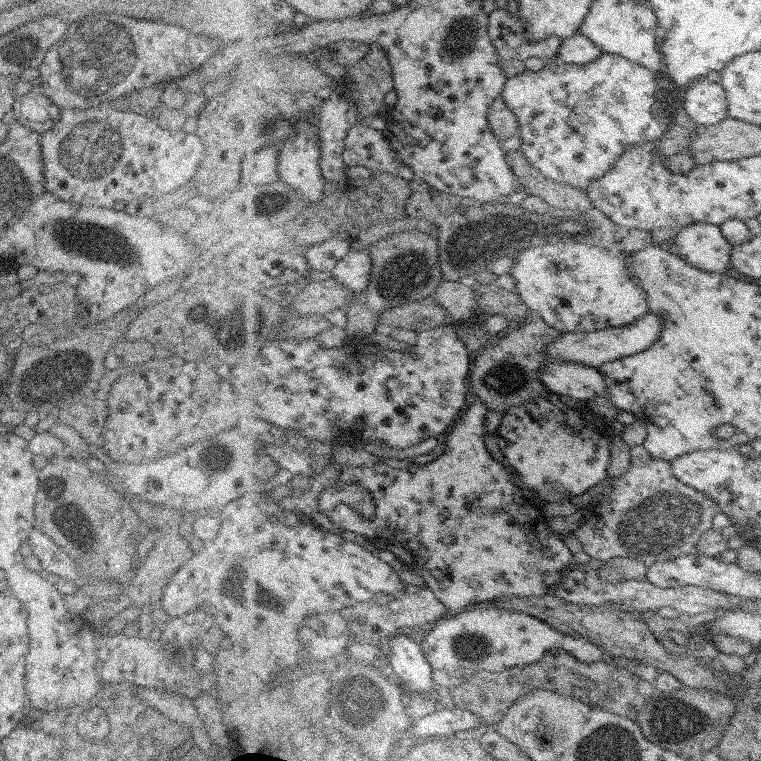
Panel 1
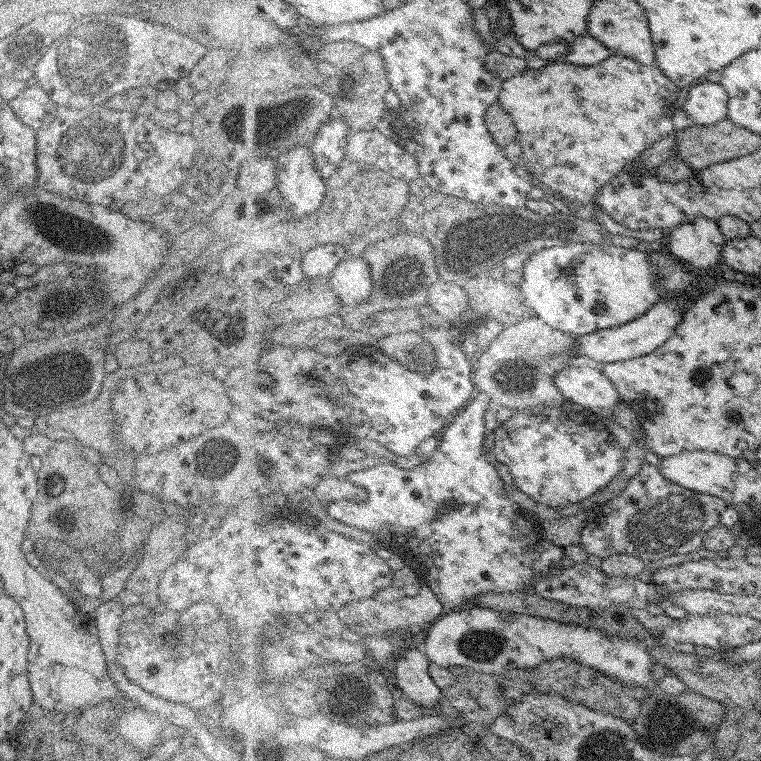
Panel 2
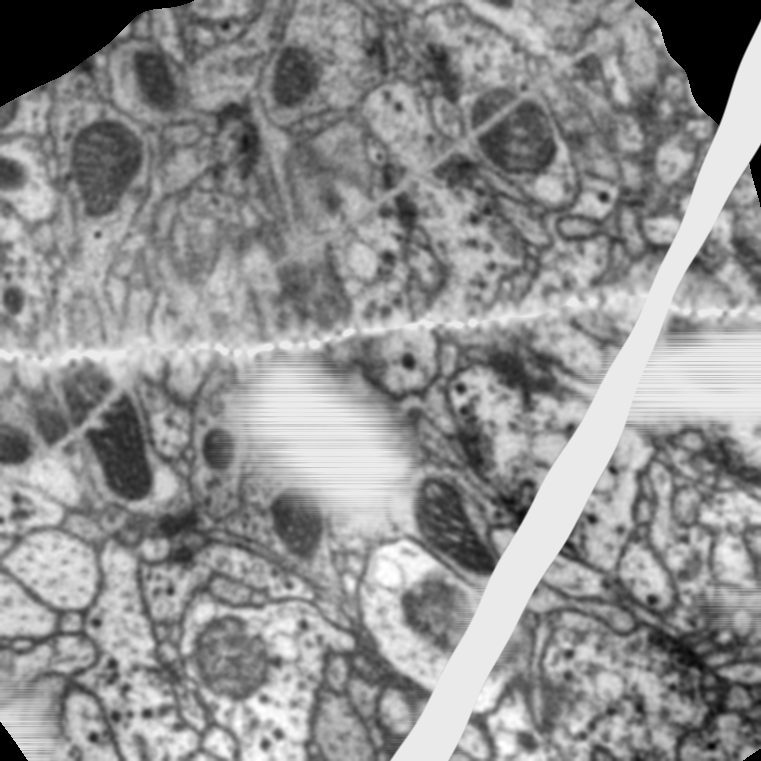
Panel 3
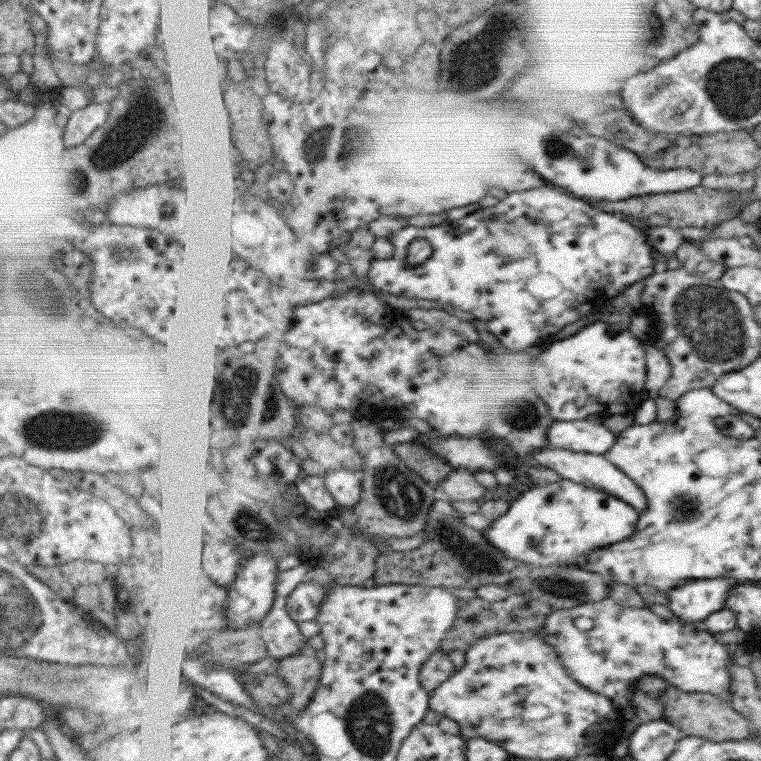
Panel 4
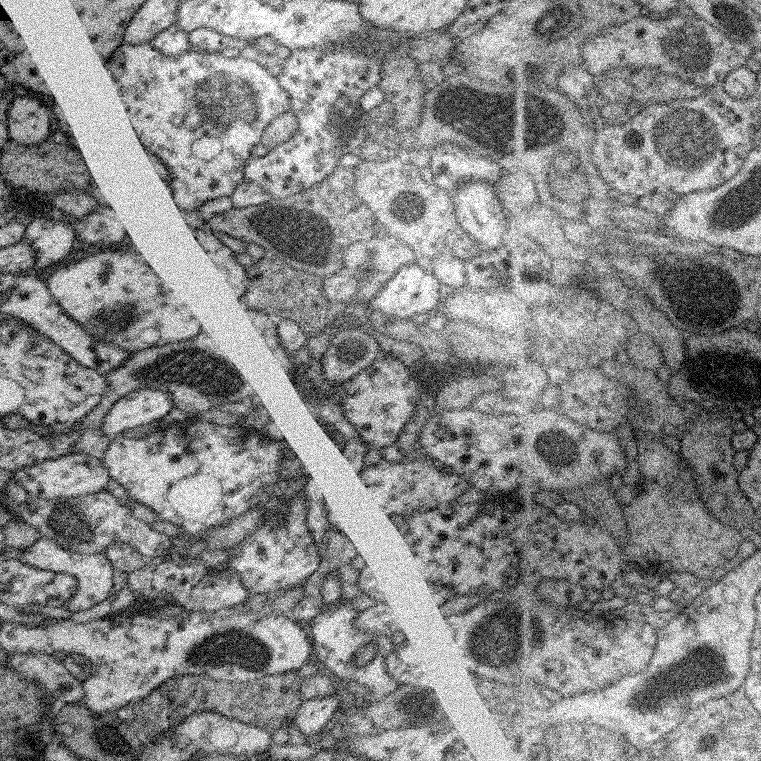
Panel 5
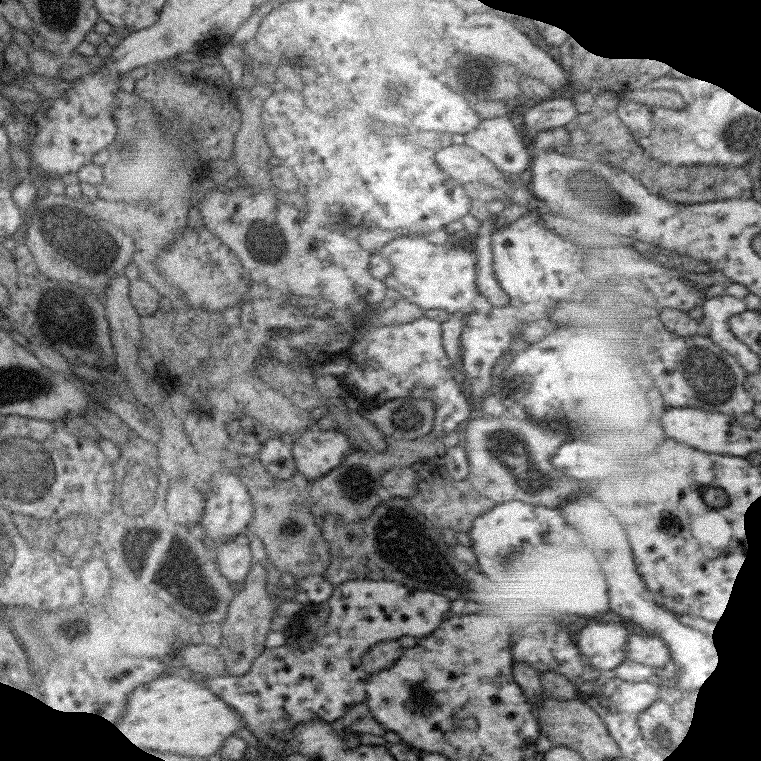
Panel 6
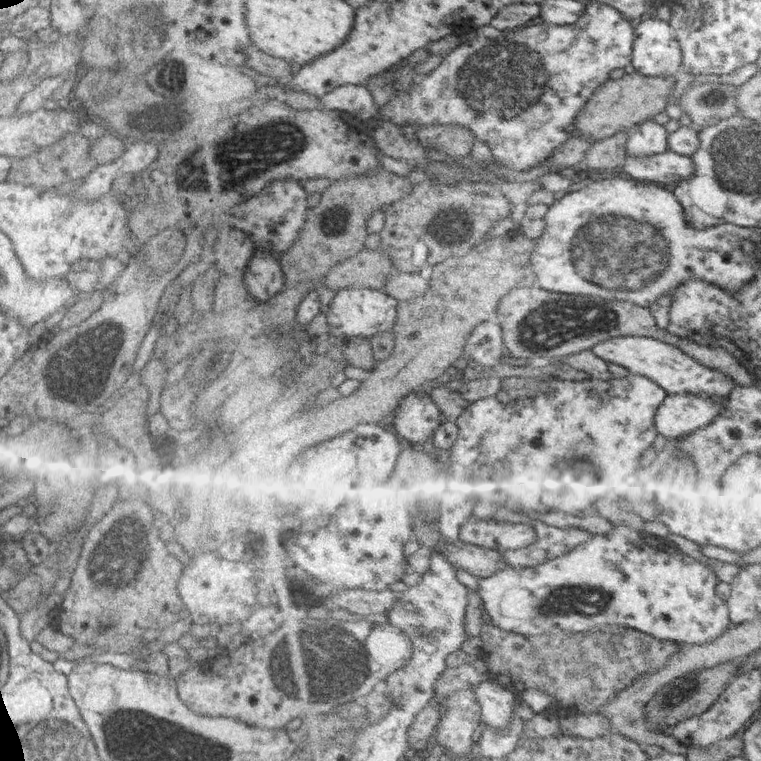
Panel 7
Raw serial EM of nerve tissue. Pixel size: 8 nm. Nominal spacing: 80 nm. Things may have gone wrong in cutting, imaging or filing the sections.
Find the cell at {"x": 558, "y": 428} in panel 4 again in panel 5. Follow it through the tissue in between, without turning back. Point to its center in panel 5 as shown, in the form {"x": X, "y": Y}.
{"x": 146, "y": 406}

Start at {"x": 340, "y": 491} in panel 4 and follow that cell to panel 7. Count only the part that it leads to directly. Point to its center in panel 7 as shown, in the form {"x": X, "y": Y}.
{"x": 353, "y": 313}

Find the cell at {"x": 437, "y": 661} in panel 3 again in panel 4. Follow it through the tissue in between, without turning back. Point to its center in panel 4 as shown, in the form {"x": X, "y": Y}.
{"x": 556, "y": 525}

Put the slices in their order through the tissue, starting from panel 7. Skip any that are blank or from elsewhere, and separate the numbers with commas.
7, 3, 5, 6, 2, 1, 4

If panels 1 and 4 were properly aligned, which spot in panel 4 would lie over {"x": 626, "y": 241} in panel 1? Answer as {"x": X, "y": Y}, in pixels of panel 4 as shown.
{"x": 605, "y": 585}

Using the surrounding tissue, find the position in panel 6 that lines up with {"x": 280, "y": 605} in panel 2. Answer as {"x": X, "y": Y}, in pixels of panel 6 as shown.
{"x": 385, "y": 135}

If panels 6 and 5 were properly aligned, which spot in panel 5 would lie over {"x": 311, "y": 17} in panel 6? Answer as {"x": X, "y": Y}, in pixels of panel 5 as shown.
{"x": 613, "y": 670}

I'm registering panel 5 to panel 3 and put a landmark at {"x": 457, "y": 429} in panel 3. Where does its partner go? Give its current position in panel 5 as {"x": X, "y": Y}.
{"x": 267, "y": 429}

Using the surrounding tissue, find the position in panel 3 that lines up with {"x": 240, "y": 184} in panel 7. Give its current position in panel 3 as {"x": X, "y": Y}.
{"x": 133, "y": 414}

